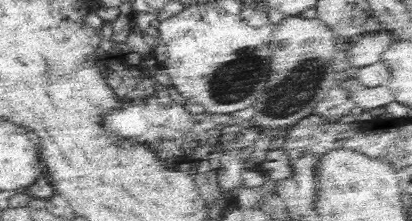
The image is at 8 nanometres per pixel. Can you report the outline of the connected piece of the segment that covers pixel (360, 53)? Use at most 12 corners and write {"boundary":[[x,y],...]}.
{"boundary":[[386,29],[363,35],[348,50],[351,68],[380,60],[391,33]]}

